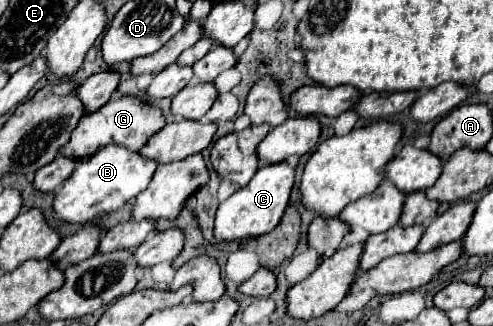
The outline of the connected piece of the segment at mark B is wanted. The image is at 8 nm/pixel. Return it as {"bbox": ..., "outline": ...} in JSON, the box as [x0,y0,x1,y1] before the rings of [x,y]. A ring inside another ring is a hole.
{"bbox":[54,144,156,224],"outline":[[[108,144],[90,158],[84,158],[76,164],[72,176],[54,192],[54,218],[64,224],[86,224],[96,222],[104,214],[110,214],[132,198],[136,198],[150,182],[156,170],[156,162],[140,156],[138,152],[126,150],[118,144]]]}

